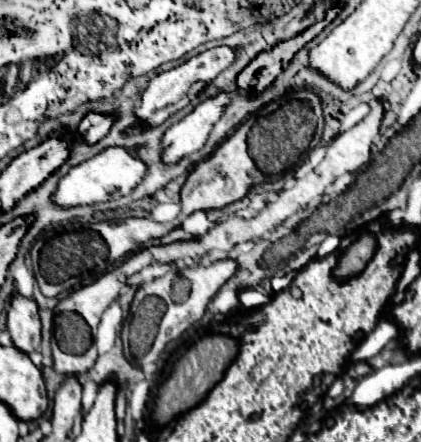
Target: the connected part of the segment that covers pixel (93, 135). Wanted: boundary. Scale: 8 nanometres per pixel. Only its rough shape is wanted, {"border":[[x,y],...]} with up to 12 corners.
{"border":[[89,112],[75,138],[95,144],[117,116]]}

